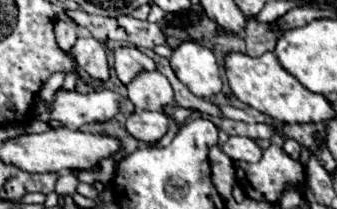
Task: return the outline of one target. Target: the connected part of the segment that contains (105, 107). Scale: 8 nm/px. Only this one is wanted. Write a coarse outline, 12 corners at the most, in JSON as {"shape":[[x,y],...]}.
{"shape":[[59,90],[53,110],[37,102],[39,120],[59,120],[77,130],[113,120],[121,96]]}

